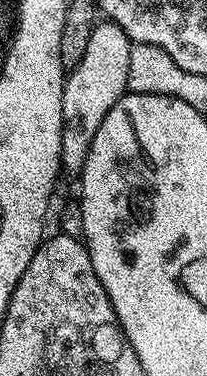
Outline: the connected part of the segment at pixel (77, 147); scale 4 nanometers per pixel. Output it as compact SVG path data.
M100 20L93 35L89 35L89 47L85 47L81 63L77 63L74 69L66 74L61 99L63 130L59 156L64 174L82 174L85 159L93 147L93 135L97 135L97 127L101 127L101 119L105 119L105 115L109 115L111 108L128 92L129 55L132 44L120 25L114 21Z

